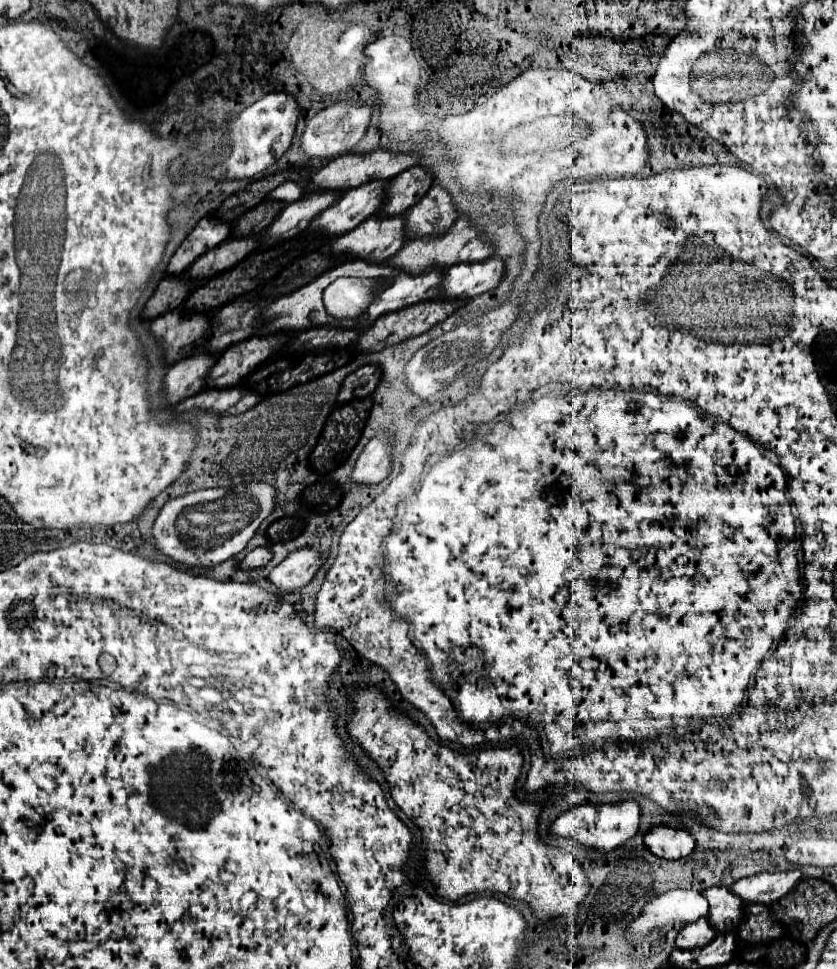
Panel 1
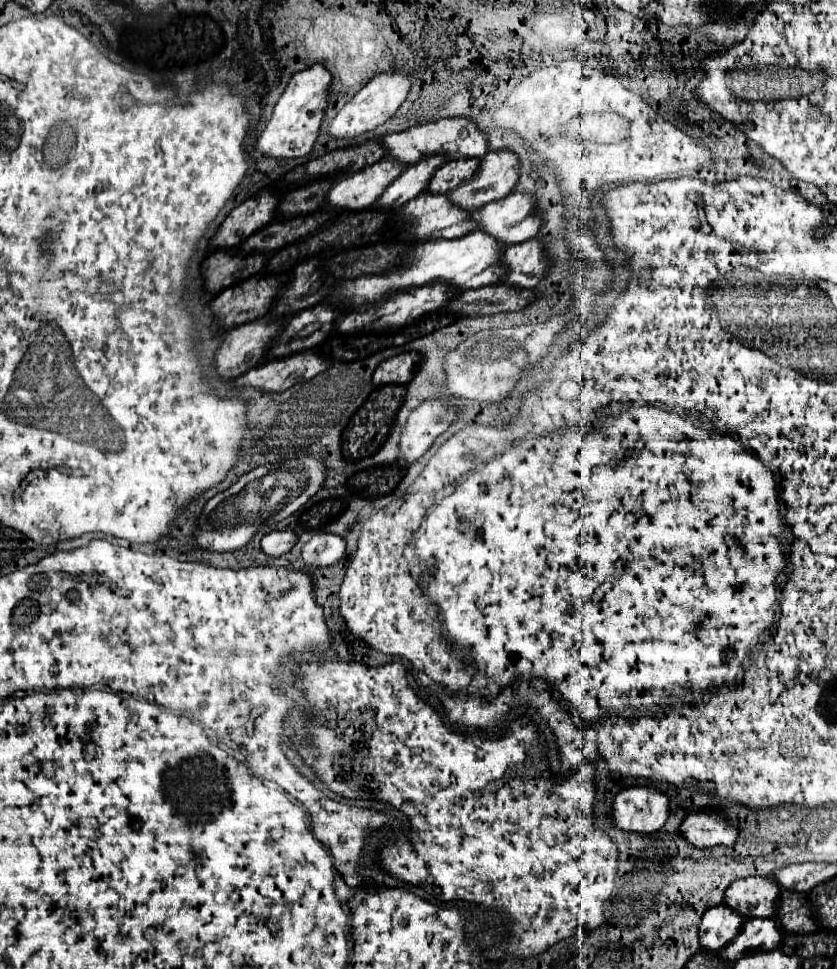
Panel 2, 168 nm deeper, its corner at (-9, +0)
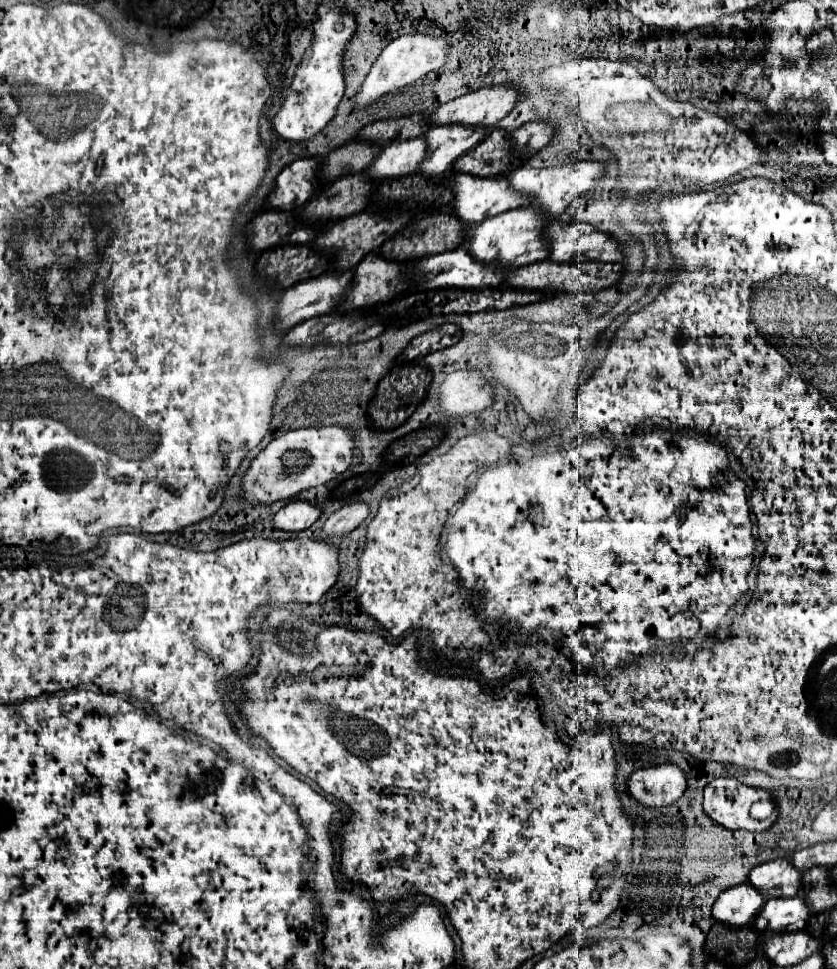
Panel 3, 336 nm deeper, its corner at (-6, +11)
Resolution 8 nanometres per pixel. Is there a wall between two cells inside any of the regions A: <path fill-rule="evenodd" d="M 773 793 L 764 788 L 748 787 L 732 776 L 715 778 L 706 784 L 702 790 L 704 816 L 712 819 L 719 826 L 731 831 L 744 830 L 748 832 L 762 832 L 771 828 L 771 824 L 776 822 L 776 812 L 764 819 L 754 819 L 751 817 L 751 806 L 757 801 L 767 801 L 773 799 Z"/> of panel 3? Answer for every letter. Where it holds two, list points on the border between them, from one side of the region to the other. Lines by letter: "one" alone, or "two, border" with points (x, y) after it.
A: one

